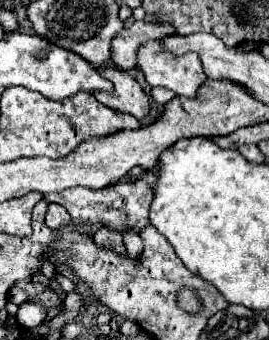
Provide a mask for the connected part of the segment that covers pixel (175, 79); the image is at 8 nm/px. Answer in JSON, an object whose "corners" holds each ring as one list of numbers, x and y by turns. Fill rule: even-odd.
{"corners":[[147,40,137,50,137,68,145,74,151,86,163,86,173,90,177,96,193,98,207,78,197,54,189,52,175,56,165,50,159,40]]}

